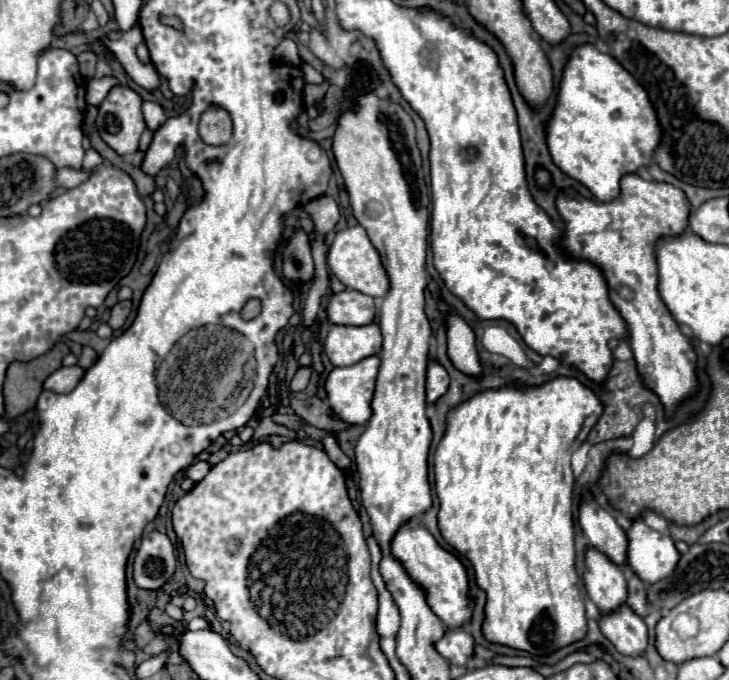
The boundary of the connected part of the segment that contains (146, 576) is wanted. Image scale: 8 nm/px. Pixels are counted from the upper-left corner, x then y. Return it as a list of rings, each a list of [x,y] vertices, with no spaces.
[[[157,530],[143,536],[133,560],[133,582],[143,590],[159,590],[175,572],[175,550],[167,534]]]

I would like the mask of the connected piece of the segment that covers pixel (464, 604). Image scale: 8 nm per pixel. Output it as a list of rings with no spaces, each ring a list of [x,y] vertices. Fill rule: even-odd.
[[[411,522],[411,526],[403,526],[399,534],[395,534],[395,542],[391,542],[391,554],[407,566],[407,574],[427,590],[427,602],[431,602],[431,610],[447,628],[459,628],[471,620],[471,600],[467,598],[469,580],[465,566],[459,562],[457,556],[443,550],[435,538],[419,524]]]

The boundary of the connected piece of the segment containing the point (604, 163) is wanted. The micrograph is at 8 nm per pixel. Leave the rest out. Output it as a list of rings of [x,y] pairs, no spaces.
[[[585,44],[573,50],[563,72],[553,118],[547,126],[547,146],[553,162],[567,176],[587,186],[597,200],[611,202],[611,198],[619,194],[619,178],[623,178],[623,174],[635,174],[653,162],[651,150],[655,150],[655,142],[659,142],[659,118],[655,118],[655,106],[651,106],[643,86],[639,86],[617,60],[599,52],[595,46]]]

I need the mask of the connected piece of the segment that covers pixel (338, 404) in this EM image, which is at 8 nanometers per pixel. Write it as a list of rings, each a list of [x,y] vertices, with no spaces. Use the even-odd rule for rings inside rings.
[[[369,356],[349,368],[333,368],[325,380],[325,392],[331,404],[331,414],[347,424],[365,424],[371,416],[371,398],[379,372],[379,356]]]

